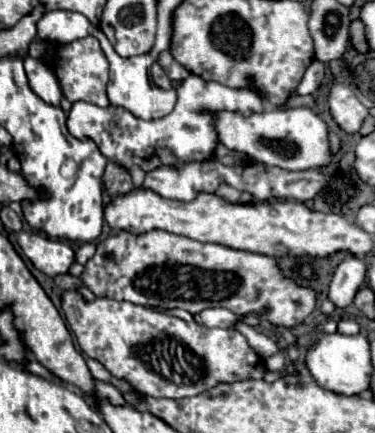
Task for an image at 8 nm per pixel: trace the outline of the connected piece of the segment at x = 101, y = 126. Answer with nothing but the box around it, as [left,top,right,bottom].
[67,76,265,170]

